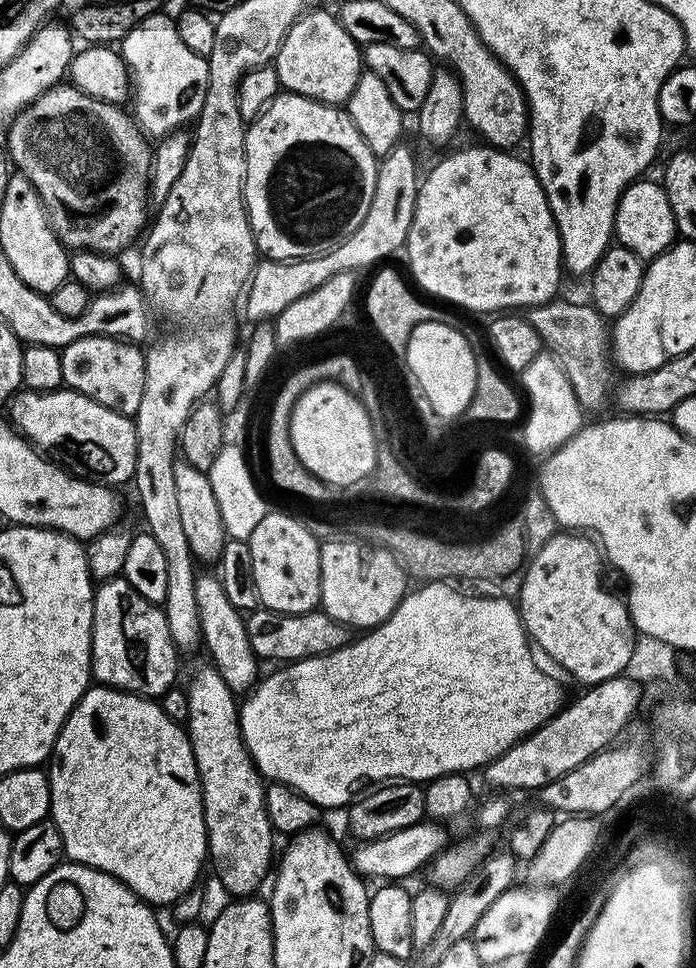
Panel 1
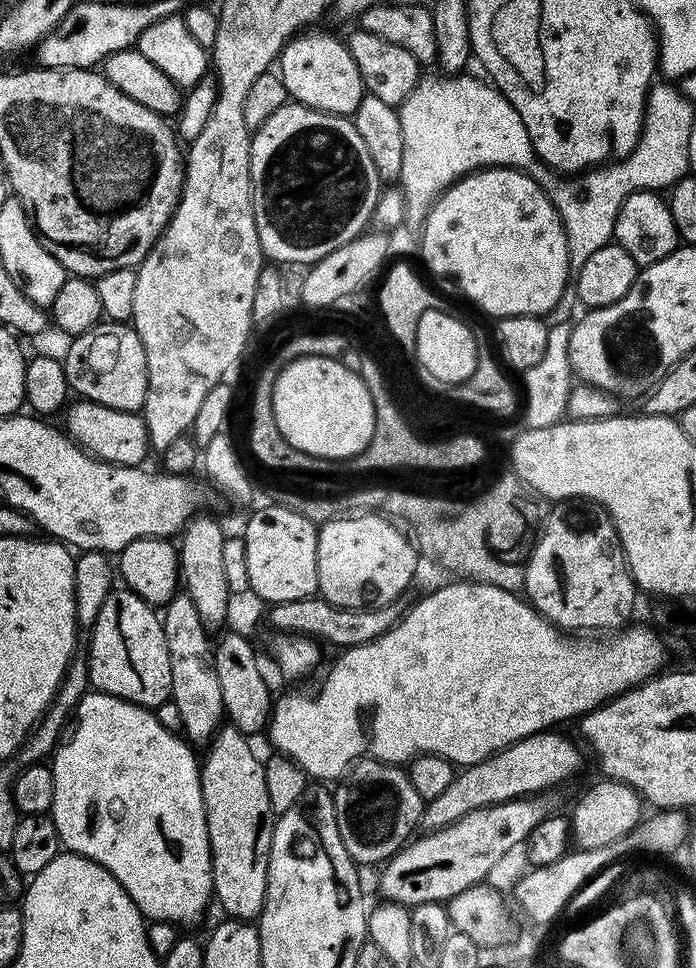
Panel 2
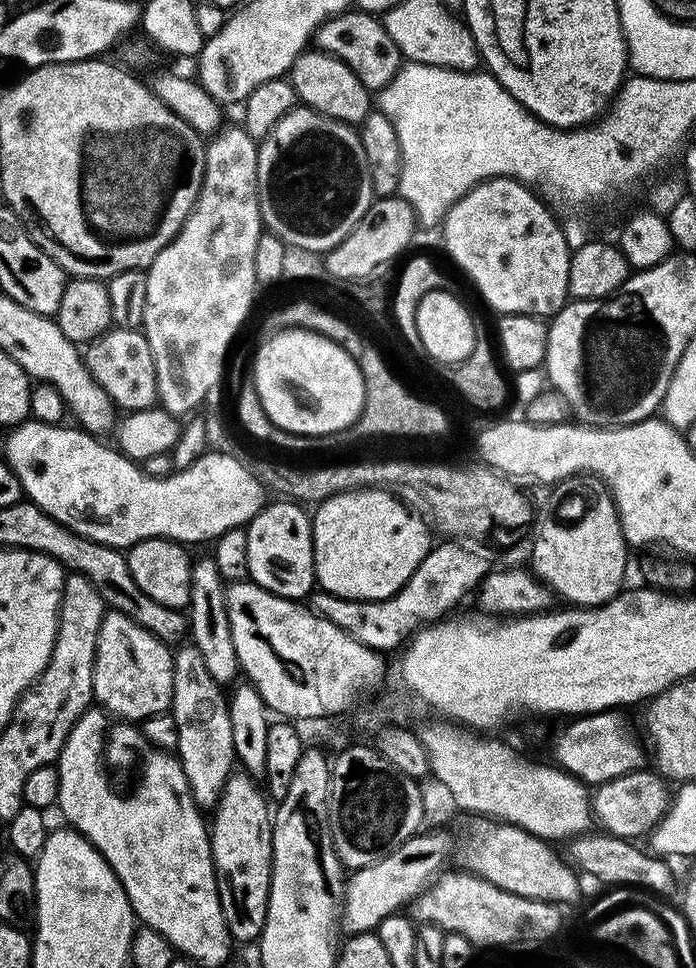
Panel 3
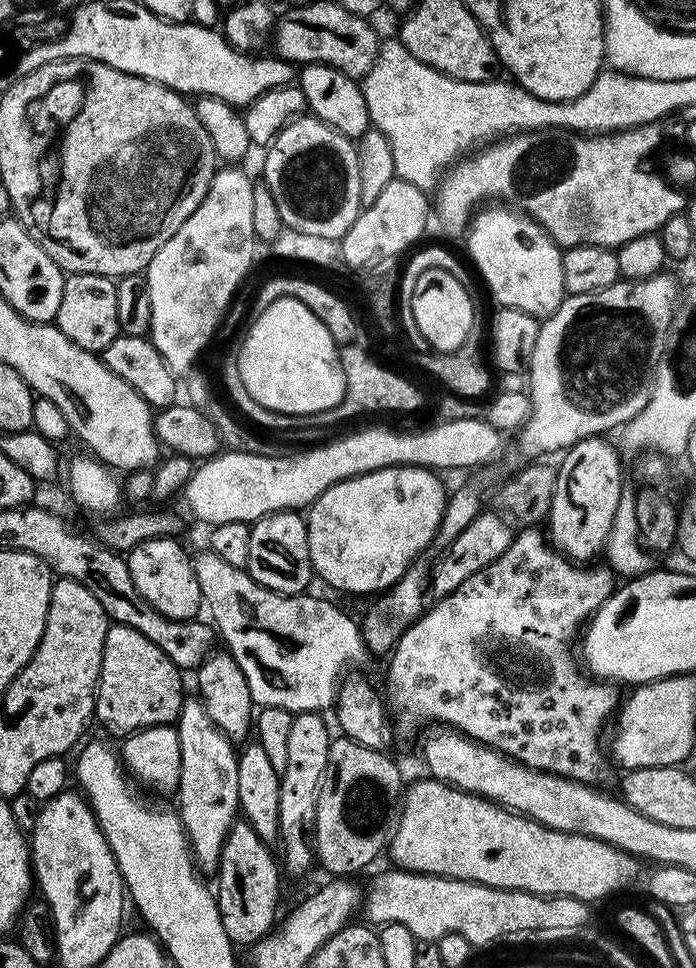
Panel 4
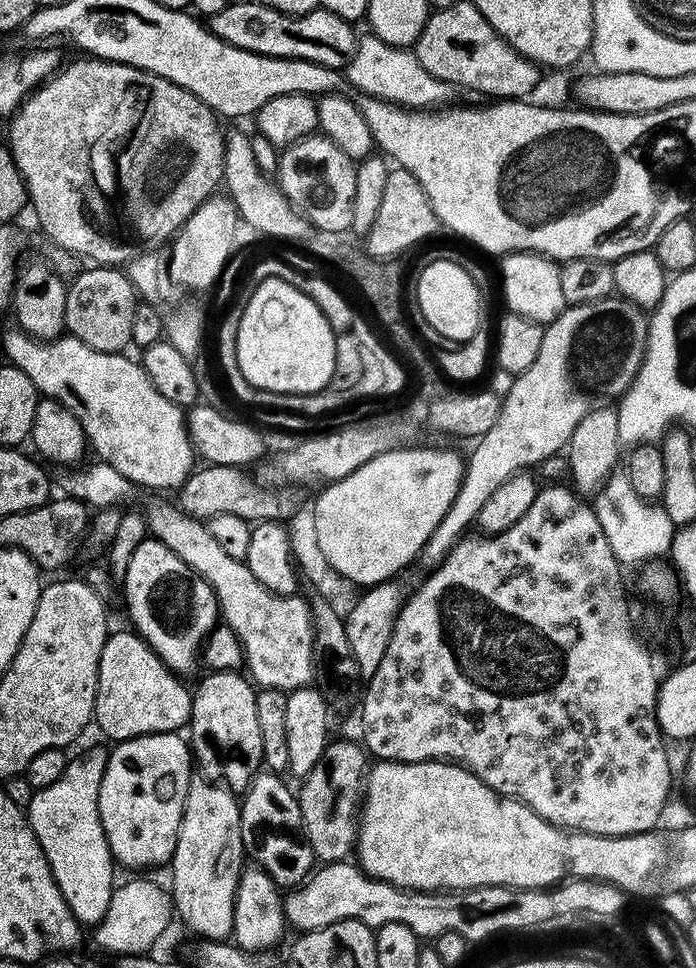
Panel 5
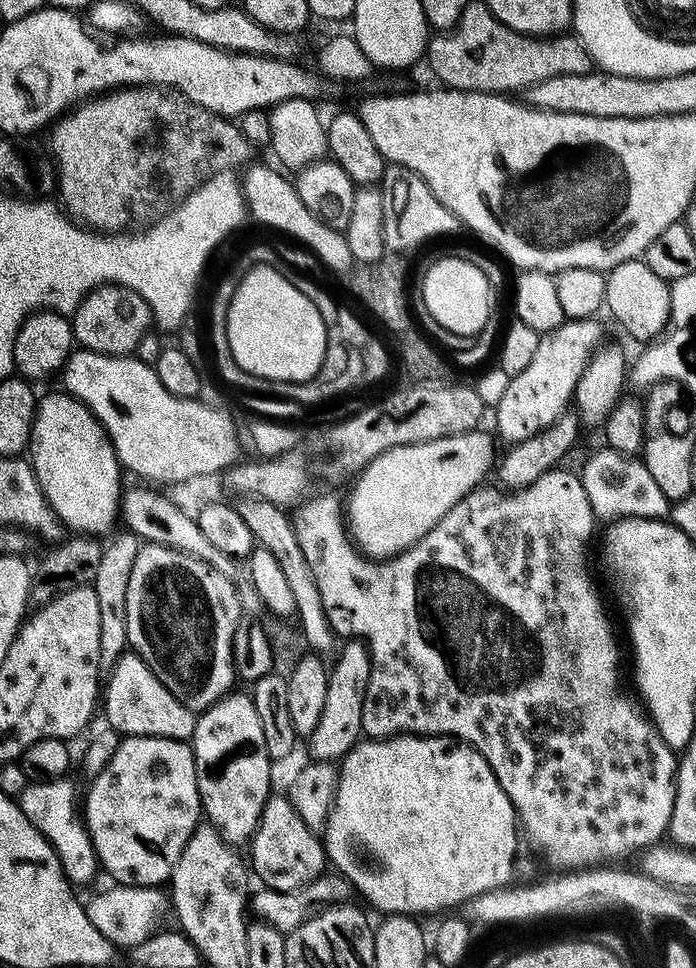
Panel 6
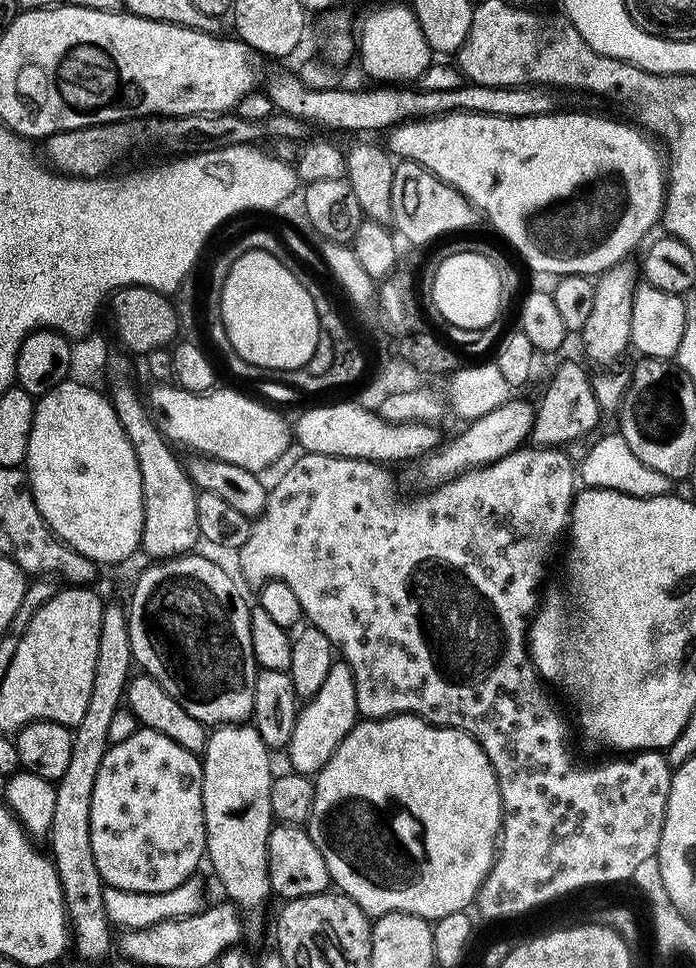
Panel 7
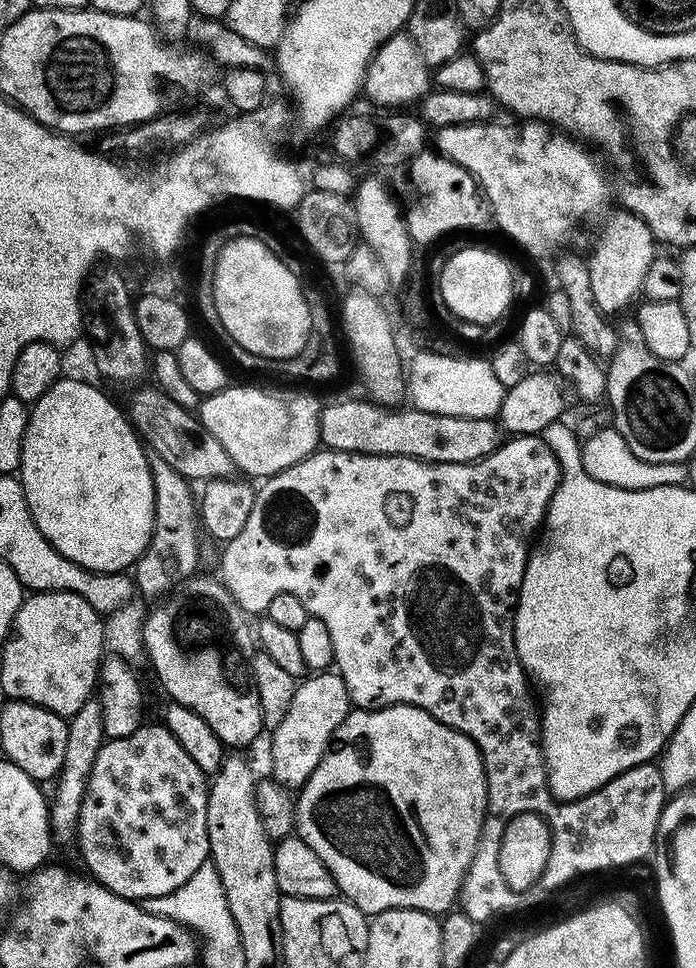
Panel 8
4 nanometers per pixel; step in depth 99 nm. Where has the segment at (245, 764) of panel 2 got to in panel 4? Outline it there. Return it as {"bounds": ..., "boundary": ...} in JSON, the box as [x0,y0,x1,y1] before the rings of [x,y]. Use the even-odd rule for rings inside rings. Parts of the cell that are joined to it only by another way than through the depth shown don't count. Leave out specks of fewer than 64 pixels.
{"bounds":[214,818,282,945],"boundary":[[[243,818],[233,824],[222,846],[220,867],[214,876],[214,895],[222,926],[226,926],[226,934],[232,939],[233,945],[256,945],[263,936],[273,931],[277,923],[276,907],[280,904],[282,868],[268,848],[271,848],[269,841],[261,838],[254,826],[250,826]]]}

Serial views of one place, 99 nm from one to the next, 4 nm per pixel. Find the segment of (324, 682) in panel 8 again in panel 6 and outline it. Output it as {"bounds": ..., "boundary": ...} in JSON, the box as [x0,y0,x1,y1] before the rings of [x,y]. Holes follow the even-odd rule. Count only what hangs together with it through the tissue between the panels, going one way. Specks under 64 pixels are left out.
{"bounds":[306,638,370,762],"boundary":[[[359,638],[347,641],[344,649],[341,647],[335,653],[336,665],[331,665],[328,673],[328,689],[326,690],[326,706],[322,706],[322,718],[306,737],[306,744],[312,751],[311,759],[336,762],[343,758],[352,747],[361,739],[364,727],[362,726],[362,706],[366,698],[366,686],[370,682],[370,654],[368,645]]]}

